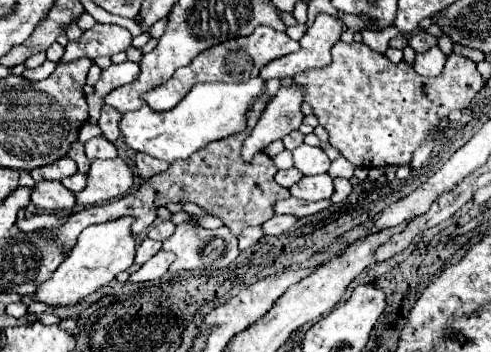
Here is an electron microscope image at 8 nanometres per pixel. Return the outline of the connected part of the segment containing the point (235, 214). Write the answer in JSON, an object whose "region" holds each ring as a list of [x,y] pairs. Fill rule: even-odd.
{"region":[[[276,79],[266,81],[264,93],[254,101],[254,105],[250,105],[246,131],[224,137],[220,141],[212,141],[210,145],[206,145],[206,147],[198,149],[196,153],[192,153],[186,161],[172,161],[166,171],[162,171],[162,173],[150,177],[148,181],[144,181],[142,187],[138,187],[134,193],[130,193],[126,197],[120,197],[116,201],[104,203],[104,205],[98,205],[98,207],[88,207],[88,209],[82,209],[78,213],[72,213],[72,215],[68,215],[66,223],[60,229],[46,229],[46,233],[54,233],[60,247],[64,251],[68,251],[76,243],[76,237],[88,225],[112,221],[112,219],[118,219],[118,217],[124,217],[124,215],[132,215],[132,217],[136,217],[134,233],[138,235],[138,233],[146,231],[154,223],[156,209],[162,207],[162,205],[168,205],[168,203],[194,203],[198,207],[204,207],[210,215],[220,217],[224,221],[224,225],[234,235],[240,235],[240,231],[244,227],[262,225],[264,221],[272,219],[274,217],[274,203],[280,201],[280,199],[290,197],[290,193],[288,193],[286,187],[280,187],[274,181],[274,175],[276,175],[278,169],[276,169],[274,161],[264,151],[256,153],[252,157],[252,161],[246,163],[242,159],[242,155],[240,155],[240,149],[242,149],[242,143],[244,143],[246,135],[254,129],[254,125],[260,119],[262,111],[270,103],[272,91],[278,91],[280,87],[281,82],[276,81]]]}

